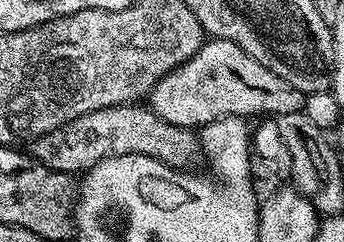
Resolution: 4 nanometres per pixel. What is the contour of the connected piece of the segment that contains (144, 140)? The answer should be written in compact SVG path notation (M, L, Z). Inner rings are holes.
M127 103L83 113L74 120L66 122L61 128L50 130L40 139L36 139L32 143L32 157L51 170L70 174L85 172L101 159L129 154L149 156L175 170L186 171L191 168L191 165L201 158L201 146L199 150L199 142L195 139L196 131L169 124L158 118L154 109L144 106Z

